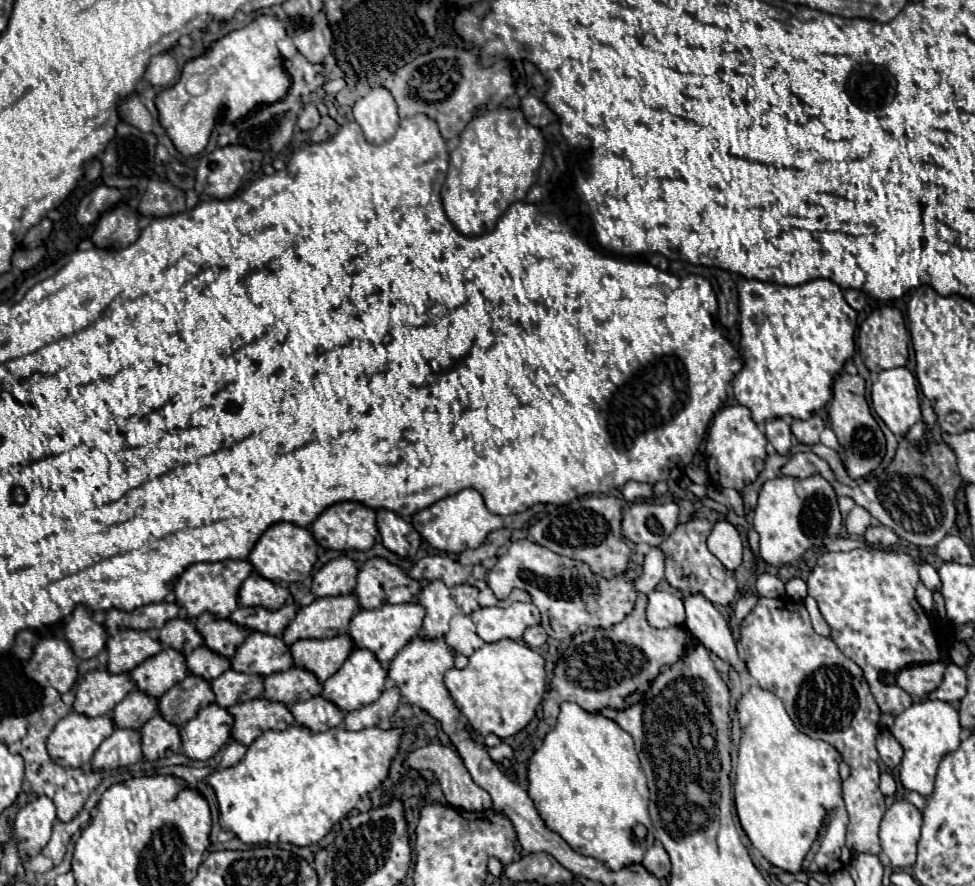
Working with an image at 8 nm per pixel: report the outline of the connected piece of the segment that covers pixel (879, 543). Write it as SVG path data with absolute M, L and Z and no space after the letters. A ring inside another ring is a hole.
M877 526L877 528L867 528L865 540L877 548L889 548L889 546L895 546L899 542L899 536L885 526Z

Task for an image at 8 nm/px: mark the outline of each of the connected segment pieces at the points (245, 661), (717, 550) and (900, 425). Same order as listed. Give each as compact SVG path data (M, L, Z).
M251 632L231 660L233 670L249 674L257 672L261 676L283 672L293 666L291 650L283 638L269 636L265 632Z
M719 520L713 528L713 532L709 534L707 540L709 550L721 560L721 564L735 572L741 562L743 562L743 544L741 544L741 536L737 532L735 526L731 526L727 520Z
M891 368L879 374L879 380L873 384L871 390L871 402L879 418L887 424L887 428L895 436L905 436L909 428L921 420L921 404L919 404L919 392L913 374L907 368Z

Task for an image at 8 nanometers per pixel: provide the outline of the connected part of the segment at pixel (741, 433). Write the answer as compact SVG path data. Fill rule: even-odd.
M737 404L719 410L713 418L713 426L709 428L709 436L705 442L705 462L711 482L721 488L735 488L741 494L743 488L753 484L765 468L765 446L767 438L753 422L749 408Z

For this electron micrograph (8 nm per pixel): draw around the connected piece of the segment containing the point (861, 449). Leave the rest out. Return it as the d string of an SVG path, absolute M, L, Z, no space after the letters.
M843 372L835 378L829 418L831 418L831 428L843 448L841 458L847 468L847 474L855 480L855 478L861 478L861 476L869 474L871 470L875 470L885 456L885 436L883 436L881 428L877 426L875 418L871 416L869 404L865 400L865 380L859 374L851 376L851 374Z

